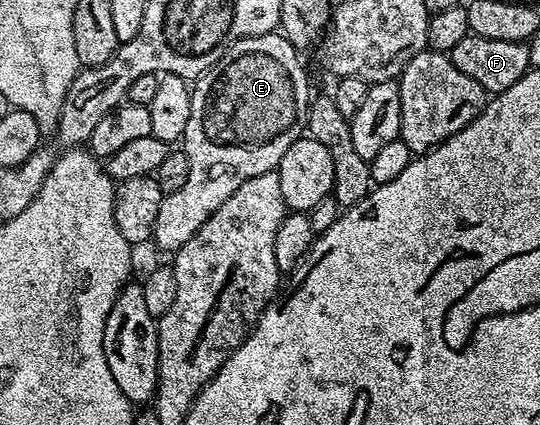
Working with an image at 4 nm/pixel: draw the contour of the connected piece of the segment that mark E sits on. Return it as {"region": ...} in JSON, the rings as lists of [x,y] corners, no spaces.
{"region":[[[274,32],[263,36],[251,36],[231,44],[215,65],[206,70],[192,83],[191,117],[187,119],[187,128],[183,139],[183,149],[187,156],[189,171],[187,184],[179,192],[171,192],[162,197],[159,204],[159,216],[155,220],[152,245],[161,250],[175,252],[251,176],[263,176],[263,172],[276,170],[283,152],[295,144],[297,138],[306,133],[305,121],[309,115],[309,78],[305,75],[305,66],[300,62],[299,51],[286,40],[284,34]]]}

